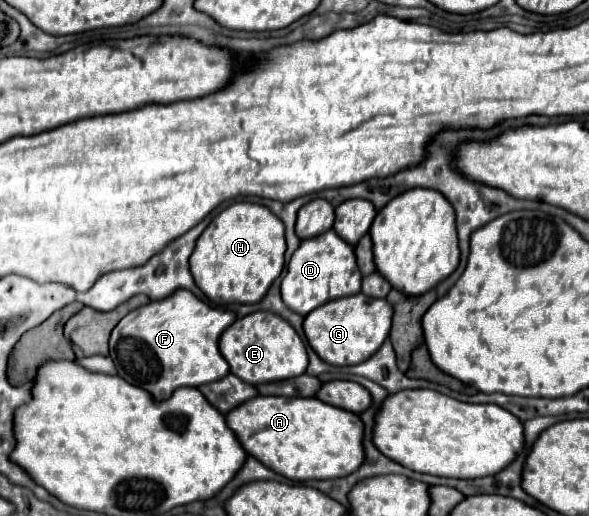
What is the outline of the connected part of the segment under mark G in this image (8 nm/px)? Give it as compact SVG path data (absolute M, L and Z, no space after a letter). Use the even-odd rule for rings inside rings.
M362 292L338 300L330 300L304 318L304 334L312 350L328 364L348 366L370 358L388 338L392 322L392 306L384 298L368 298Z

